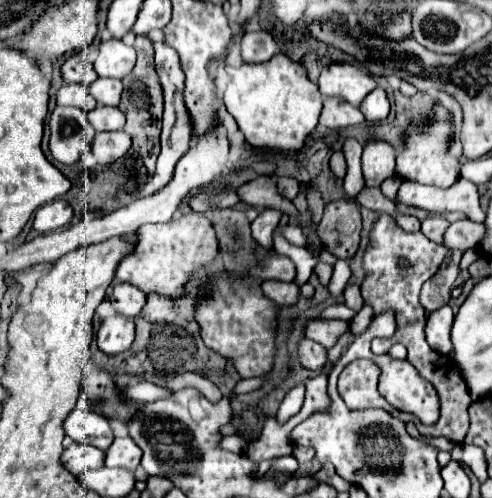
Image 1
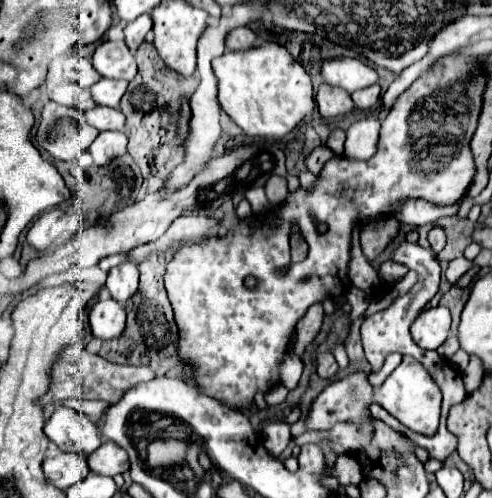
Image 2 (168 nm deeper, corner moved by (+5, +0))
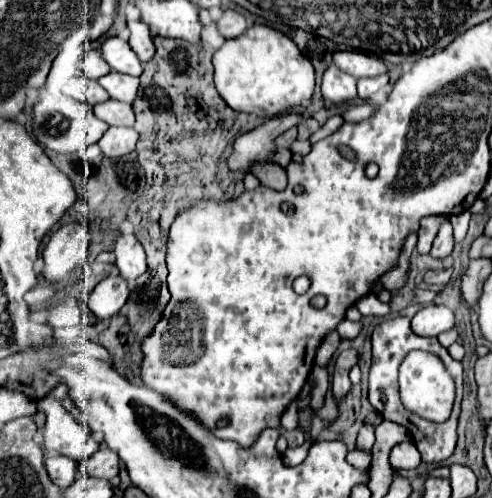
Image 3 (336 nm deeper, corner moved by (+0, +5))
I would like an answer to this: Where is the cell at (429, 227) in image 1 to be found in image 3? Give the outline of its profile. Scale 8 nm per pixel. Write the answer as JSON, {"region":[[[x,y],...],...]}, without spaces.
{"region":[[[446,221],[446,223],[440,227],[440,231],[438,231],[436,239],[434,239],[434,245],[432,245],[432,249],[430,249],[430,255],[436,257],[436,259],[444,259],[444,257],[448,257],[448,255],[452,253],[452,247],[454,247],[452,225],[450,225],[450,221]]]}

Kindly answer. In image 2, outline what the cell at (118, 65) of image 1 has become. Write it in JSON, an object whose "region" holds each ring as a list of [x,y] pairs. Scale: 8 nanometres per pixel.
{"region":[[[105,40],[97,46],[93,58],[93,68],[103,78],[123,78],[133,80],[137,74],[135,58],[129,52],[127,44],[123,40]]]}

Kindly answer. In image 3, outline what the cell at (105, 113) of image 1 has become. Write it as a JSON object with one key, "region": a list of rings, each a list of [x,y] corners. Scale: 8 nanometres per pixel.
{"region":[[[108,99],[104,103],[94,105],[94,113],[98,119],[106,121],[108,125],[124,125],[124,127],[134,125],[134,111],[132,111],[130,103],[120,103],[120,101]]]}

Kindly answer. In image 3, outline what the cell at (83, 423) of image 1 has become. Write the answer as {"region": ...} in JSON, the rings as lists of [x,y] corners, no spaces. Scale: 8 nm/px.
{"region":[[[54,397],[38,401],[38,409],[46,413],[44,451],[66,455],[74,461],[84,461],[98,451],[92,433],[84,429]]]}

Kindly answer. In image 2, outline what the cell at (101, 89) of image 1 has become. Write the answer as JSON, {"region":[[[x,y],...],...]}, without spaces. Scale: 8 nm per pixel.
{"region":[[[101,78],[97,84],[91,86],[91,96],[99,106],[119,108],[119,100],[125,94],[127,80],[109,80]]]}

